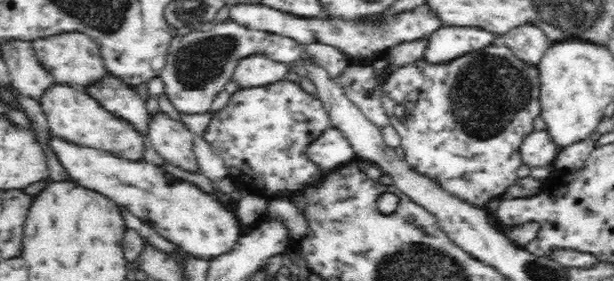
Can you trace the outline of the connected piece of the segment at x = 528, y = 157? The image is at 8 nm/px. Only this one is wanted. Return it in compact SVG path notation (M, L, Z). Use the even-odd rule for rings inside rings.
M534 129L521 139L518 147L522 163L530 167L552 166L558 150L545 130Z

